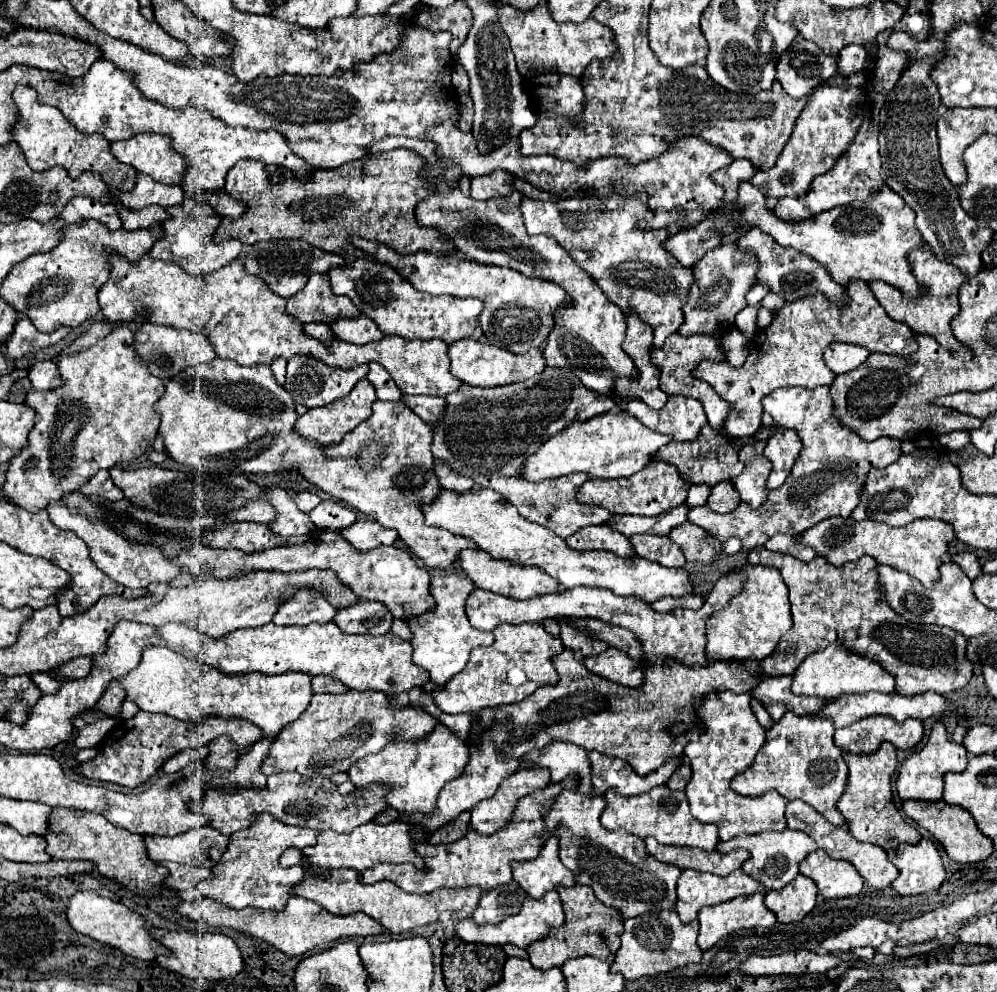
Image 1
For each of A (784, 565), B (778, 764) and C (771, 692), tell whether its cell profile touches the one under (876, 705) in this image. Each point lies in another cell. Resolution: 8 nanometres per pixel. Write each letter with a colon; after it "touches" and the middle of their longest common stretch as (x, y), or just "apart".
A: touches (919, 693)
B: touches (824, 718)
C: touches (819, 709)

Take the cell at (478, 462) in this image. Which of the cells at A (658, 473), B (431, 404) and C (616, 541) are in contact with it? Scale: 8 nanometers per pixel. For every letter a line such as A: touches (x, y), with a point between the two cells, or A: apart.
A: touches (588, 502)
B: touches (443, 413)
C: touches (586, 526)

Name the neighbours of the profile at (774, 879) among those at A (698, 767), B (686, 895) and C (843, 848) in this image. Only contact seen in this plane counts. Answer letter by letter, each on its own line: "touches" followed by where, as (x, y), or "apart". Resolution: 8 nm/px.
A: touches (752, 833)
B: touches (753, 878)
C: touches (804, 833)

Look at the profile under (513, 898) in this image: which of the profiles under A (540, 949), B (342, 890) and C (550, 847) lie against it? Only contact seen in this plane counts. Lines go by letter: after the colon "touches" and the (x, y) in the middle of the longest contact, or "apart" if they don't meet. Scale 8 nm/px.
A: apart
B: touches (479, 899)
C: touches (520, 887)

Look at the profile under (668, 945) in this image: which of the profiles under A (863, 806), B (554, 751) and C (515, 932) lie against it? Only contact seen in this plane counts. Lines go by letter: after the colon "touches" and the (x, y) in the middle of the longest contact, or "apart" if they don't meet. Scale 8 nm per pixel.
A: apart
B: touches (648, 912)
C: apart

